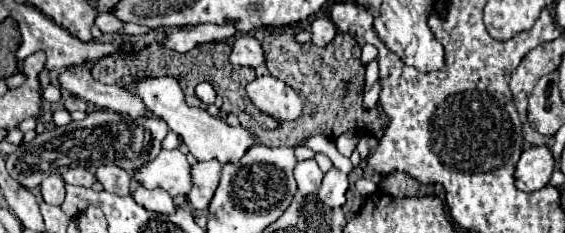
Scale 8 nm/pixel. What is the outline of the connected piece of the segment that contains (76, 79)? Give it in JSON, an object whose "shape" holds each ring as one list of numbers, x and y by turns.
{"shape":[[71,66,65,72,61,72,57,76,59,86,65,88,69,94,79,96,99,108,107,108,107,110,115,110,115,112,127,112,133,118,139,116,149,116,145,112,143,102,137,96,127,94,127,90,123,90,121,86,107,86,97,82,89,68,85,66]]}

